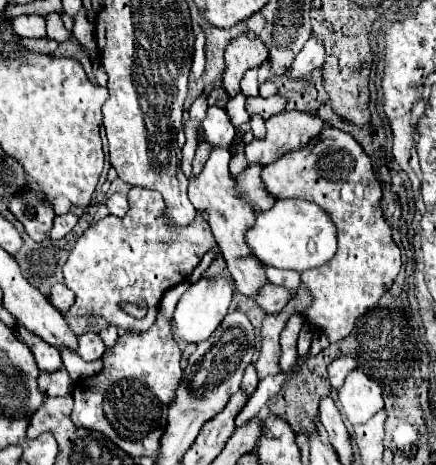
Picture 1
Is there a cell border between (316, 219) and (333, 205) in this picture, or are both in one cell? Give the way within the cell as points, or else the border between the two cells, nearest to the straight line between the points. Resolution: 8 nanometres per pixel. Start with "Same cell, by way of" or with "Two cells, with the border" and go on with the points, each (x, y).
Two cells, with the border (277, 200), (296, 198), (316, 204), (328, 213), (337, 229), (337, 251), (334, 257), (321, 267), (299, 272)

